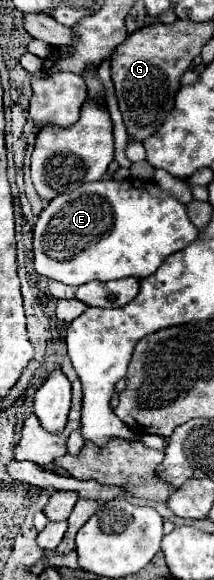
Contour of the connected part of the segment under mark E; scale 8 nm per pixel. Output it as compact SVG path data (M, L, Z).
M127 178L123 182L99 180L83 184L75 192L57 196L39 214L39 220L33 228L35 270L41 276L47 276L69 286L81 286L91 280L107 282L125 276L145 278L151 272L155 272L169 254L183 250L195 238L197 230L189 222L185 206L171 194L163 192L155 182L145 182L137 178Z

